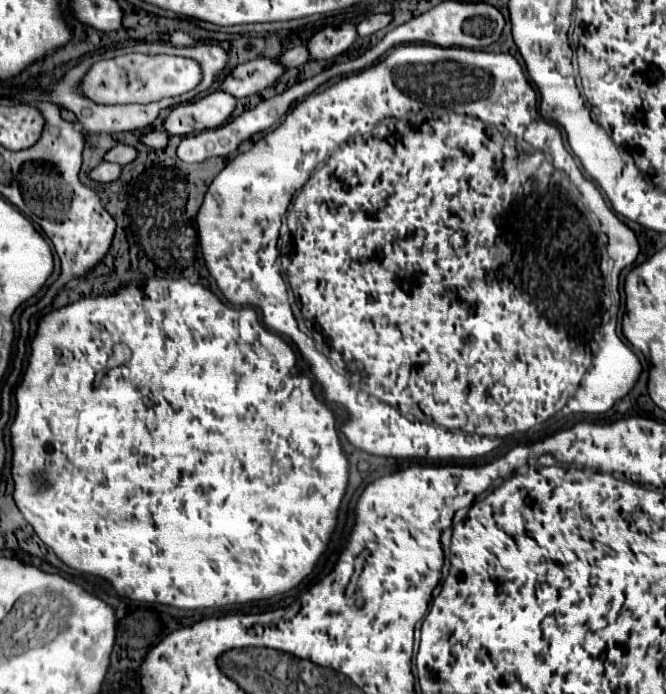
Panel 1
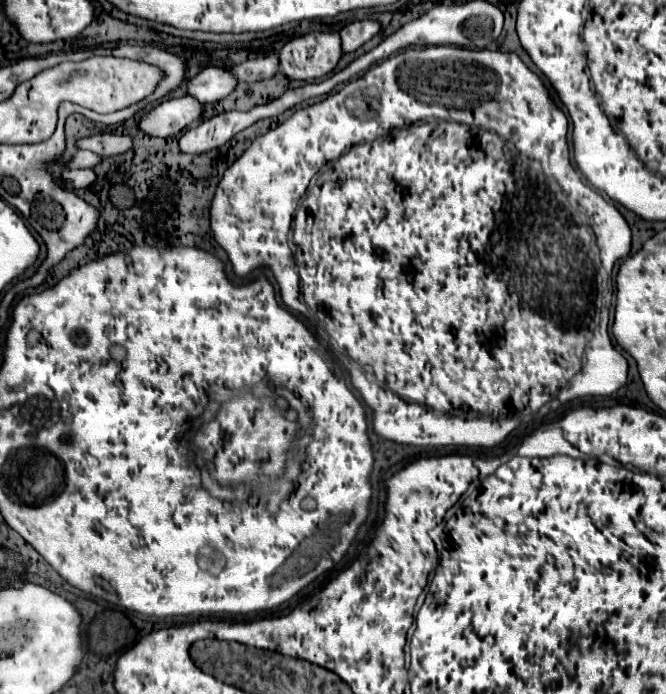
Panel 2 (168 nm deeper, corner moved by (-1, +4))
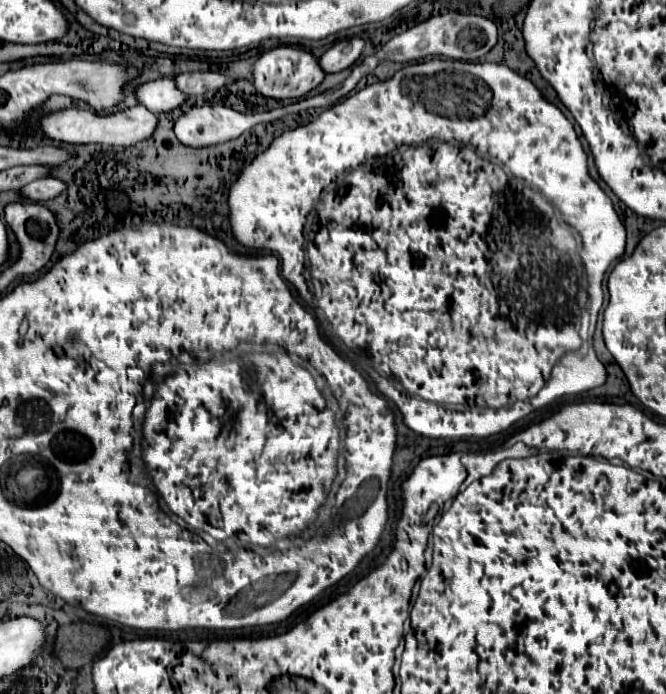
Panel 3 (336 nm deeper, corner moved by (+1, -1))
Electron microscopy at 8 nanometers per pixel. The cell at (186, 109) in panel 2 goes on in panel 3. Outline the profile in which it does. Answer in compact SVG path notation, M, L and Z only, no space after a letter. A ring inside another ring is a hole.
M134 106L126 108L118 114L110 116L100 116L92 110L80 110L80 108L70 108L62 112L48 114L46 118L40 120L40 132L68 144L104 144L104 146L134 146L142 140L148 140L158 128L158 114L146 110L146 106Z

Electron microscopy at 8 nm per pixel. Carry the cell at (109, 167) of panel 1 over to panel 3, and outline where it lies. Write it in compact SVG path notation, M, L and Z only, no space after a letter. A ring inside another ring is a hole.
M42 178L42 180L34 180L30 184L26 184L22 190L20 190L26 198L30 200L36 200L36 202L44 202L44 200L52 200L56 198L58 194L66 192L66 182L60 180L60 178Z

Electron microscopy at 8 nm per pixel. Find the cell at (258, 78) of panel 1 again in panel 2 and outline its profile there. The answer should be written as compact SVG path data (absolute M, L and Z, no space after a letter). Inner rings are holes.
M206 67L196 77L186 79L186 95L198 99L200 103L216 103L232 93L236 85L236 79L228 71L220 67Z

